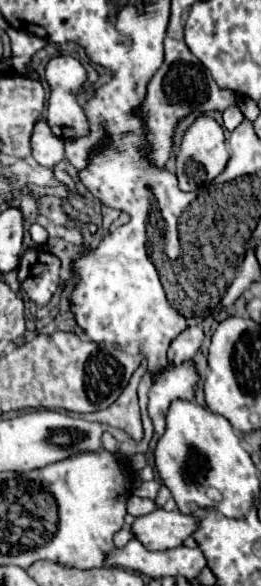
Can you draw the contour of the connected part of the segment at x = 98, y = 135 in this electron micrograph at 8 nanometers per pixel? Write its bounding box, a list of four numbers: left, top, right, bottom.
[65,128,103,170]

